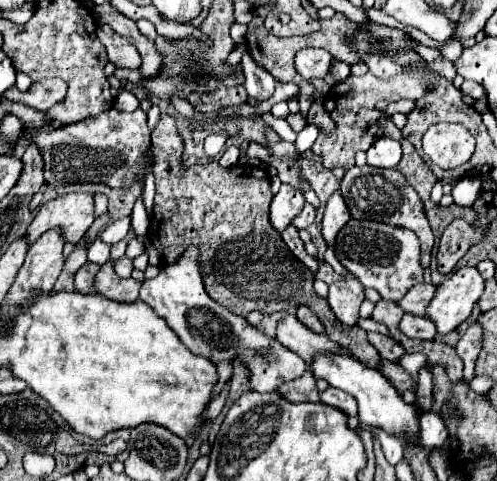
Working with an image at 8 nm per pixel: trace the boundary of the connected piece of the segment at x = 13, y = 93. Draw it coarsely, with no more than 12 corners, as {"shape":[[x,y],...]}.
{"shape":[[45,79],[27,93],[15,87],[7,97],[39,111],[65,97],[63,79]]}

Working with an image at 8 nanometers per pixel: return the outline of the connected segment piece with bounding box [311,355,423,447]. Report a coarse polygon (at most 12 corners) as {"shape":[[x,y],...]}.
{"shape":[[349,355],[311,371],[357,399],[361,423],[423,447],[417,405]]}

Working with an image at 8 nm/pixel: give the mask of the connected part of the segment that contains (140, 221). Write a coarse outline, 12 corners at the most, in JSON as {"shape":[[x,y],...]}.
{"shape":[[142,195],[134,205],[131,227],[136,236],[147,235],[150,219]]}

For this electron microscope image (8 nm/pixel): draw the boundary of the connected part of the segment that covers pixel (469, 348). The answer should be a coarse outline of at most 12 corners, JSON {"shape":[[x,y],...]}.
{"shape":[[471,325],[457,343],[463,379],[471,381],[481,351],[481,327]]}

